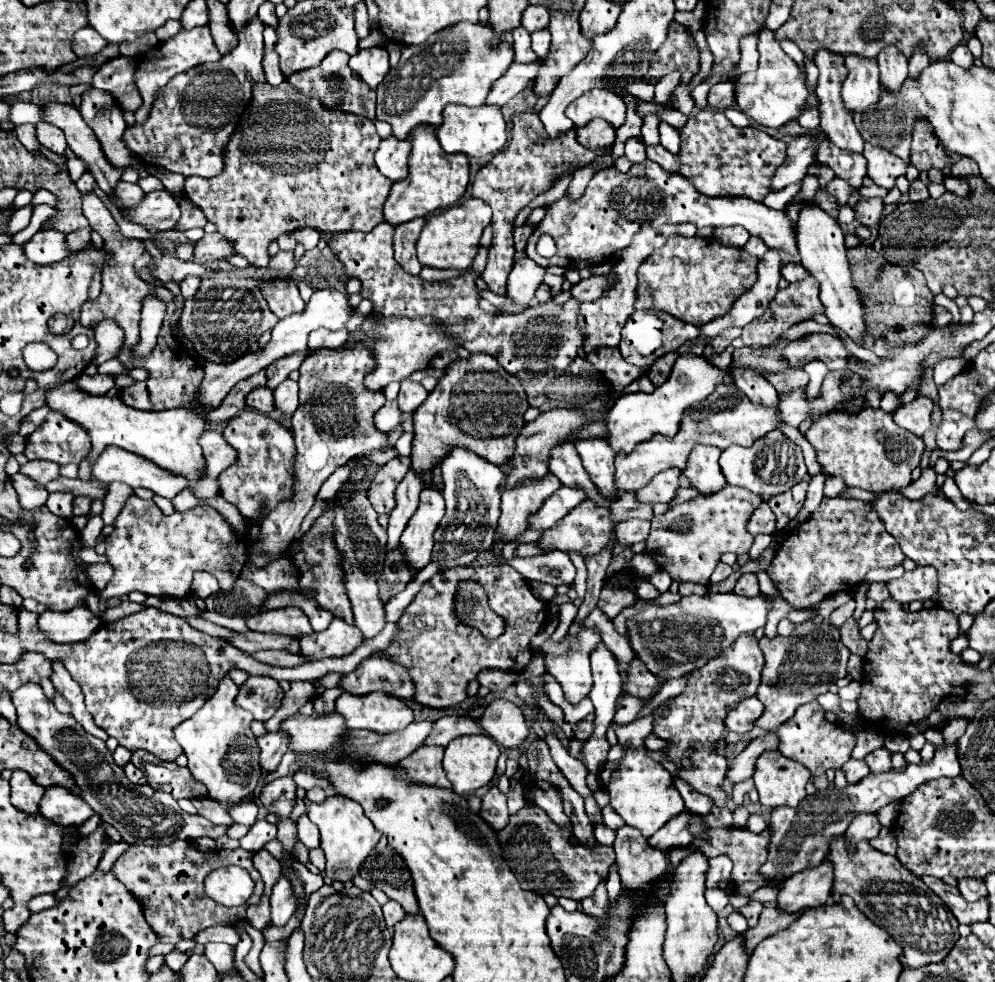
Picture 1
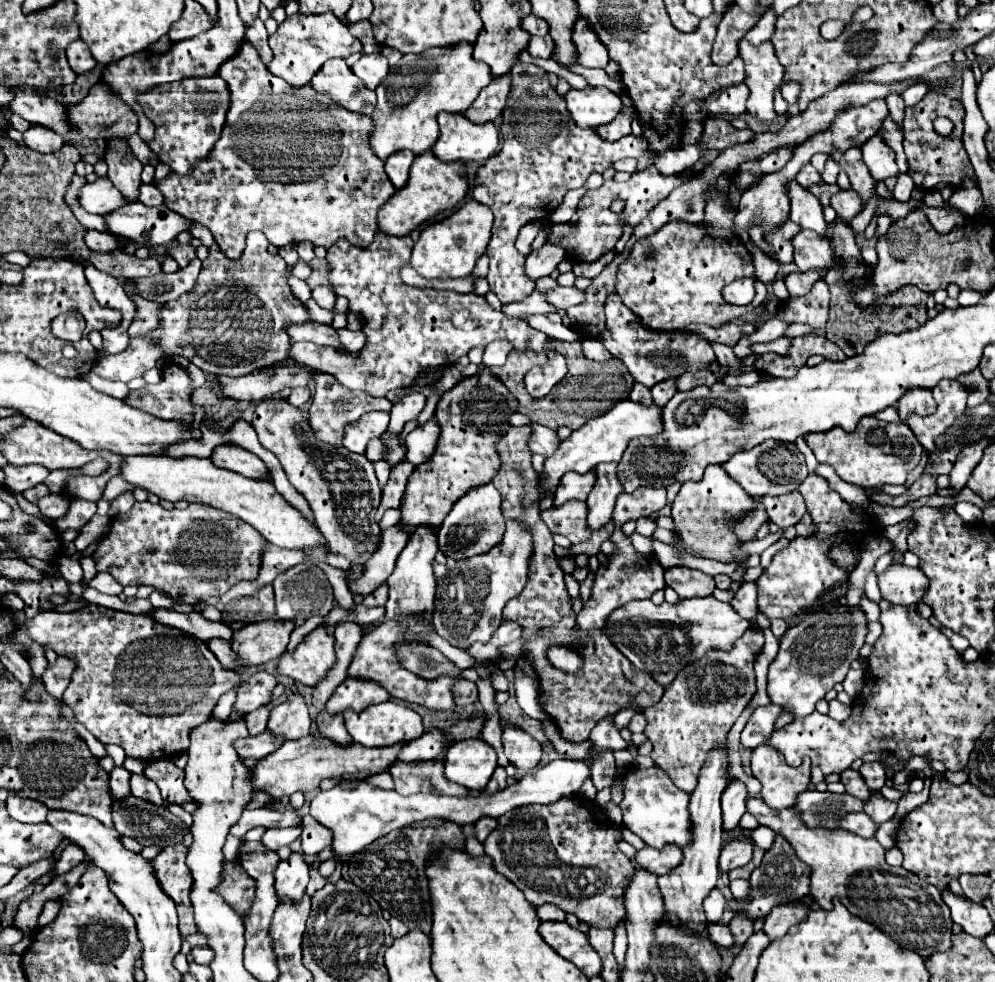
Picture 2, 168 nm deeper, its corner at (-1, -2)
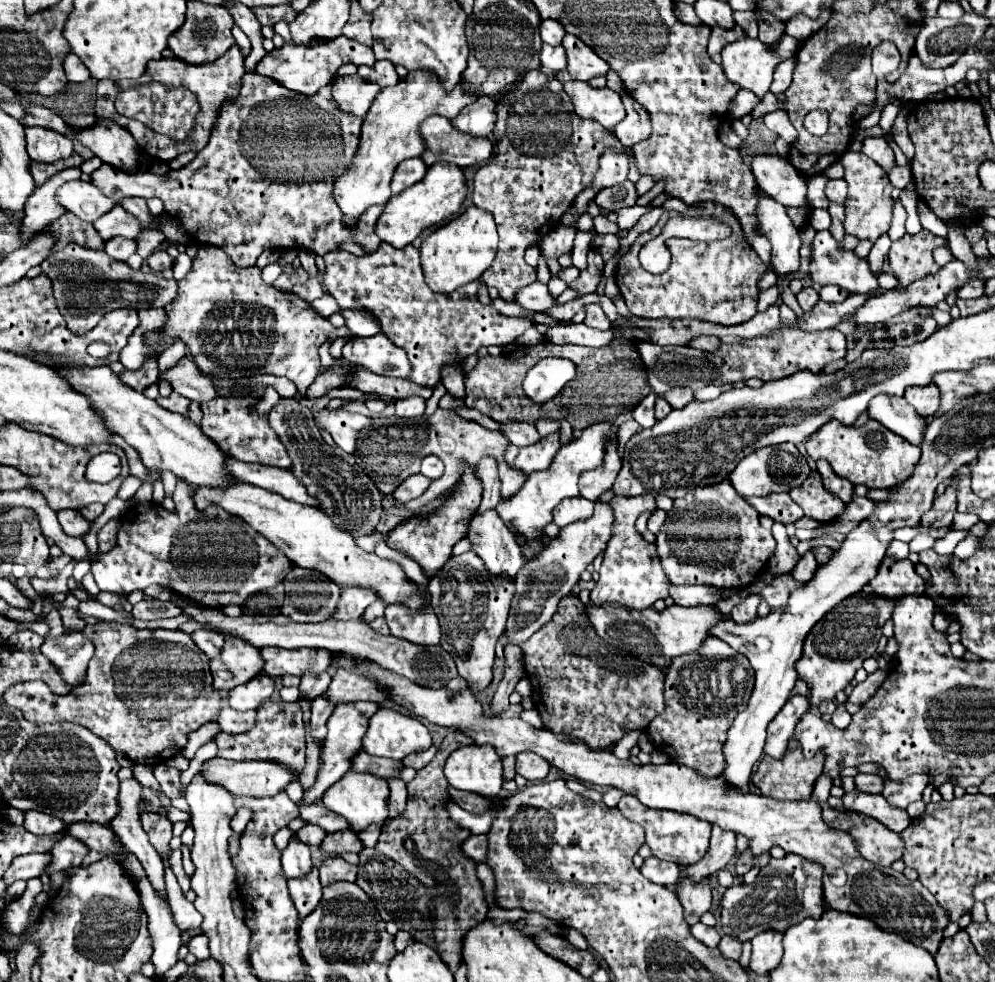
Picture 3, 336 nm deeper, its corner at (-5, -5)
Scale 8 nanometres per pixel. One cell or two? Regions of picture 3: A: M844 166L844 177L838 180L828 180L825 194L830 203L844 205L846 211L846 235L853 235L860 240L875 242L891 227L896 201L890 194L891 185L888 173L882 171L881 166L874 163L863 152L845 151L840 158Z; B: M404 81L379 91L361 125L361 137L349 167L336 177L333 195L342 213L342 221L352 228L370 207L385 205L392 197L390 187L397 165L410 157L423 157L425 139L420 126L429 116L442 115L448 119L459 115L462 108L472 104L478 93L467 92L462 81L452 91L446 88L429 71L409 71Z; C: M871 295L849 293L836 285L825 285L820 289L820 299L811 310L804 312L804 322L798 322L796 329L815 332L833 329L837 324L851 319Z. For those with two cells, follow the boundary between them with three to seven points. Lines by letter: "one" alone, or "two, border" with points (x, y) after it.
A: two, border (843, 177), (847, 185), (844, 205)
B: one
C: two, border (850, 293), (841, 301), (830, 302), (822, 298), (820, 299)

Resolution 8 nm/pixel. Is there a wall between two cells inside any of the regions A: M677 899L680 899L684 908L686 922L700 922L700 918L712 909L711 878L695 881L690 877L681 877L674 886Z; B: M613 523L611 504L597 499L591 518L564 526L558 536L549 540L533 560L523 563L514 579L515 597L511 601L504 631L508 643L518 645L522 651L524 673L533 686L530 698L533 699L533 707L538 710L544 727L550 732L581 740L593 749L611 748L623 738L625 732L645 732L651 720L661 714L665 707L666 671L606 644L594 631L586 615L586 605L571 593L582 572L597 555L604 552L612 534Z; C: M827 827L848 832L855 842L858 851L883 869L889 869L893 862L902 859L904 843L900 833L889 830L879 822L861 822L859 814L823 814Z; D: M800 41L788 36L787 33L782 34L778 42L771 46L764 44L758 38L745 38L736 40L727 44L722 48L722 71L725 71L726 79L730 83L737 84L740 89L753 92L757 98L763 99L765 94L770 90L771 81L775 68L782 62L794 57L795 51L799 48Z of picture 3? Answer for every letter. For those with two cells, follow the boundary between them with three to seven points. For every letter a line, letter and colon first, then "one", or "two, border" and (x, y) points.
A: one
B: two, border (570, 594), (567, 594), (559, 602), (547, 622), (518, 645)
C: one
D: one

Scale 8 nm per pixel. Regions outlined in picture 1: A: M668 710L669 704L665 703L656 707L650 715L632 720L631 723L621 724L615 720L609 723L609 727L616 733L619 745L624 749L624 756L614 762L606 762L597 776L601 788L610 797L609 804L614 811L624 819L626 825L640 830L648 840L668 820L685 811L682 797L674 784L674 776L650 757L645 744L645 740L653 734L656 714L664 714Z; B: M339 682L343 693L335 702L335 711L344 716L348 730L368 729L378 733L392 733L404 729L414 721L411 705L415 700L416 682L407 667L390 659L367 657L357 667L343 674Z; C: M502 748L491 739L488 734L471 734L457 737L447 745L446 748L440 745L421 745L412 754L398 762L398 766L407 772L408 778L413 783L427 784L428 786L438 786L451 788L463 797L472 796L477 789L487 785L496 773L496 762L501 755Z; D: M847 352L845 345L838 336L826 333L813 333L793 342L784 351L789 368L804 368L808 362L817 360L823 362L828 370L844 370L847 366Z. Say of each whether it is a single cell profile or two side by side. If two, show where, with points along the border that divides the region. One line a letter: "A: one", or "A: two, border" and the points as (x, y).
A: one
B: two, border (343, 691), (348, 690), (352, 693), (363, 694), (369, 691), (383, 690), (410, 703)
C: two, border (445, 748), (442, 756), (442, 766), (451, 787)
D: one

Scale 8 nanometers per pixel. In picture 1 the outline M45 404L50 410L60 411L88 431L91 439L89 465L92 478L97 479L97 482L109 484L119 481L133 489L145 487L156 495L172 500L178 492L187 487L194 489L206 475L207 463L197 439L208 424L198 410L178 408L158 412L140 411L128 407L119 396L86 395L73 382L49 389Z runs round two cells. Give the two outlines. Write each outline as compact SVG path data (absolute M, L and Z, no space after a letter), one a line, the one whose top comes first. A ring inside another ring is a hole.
M73 382L49 389L45 404L50 410L60 411L72 422L86 428L91 439L90 460L94 460L105 447L115 446L148 459L169 474L179 475L189 489L194 489L206 475L207 463L197 439L208 424L198 410L140 411L128 407L119 396L86 395Z
M108 446L104 451L100 452L94 460L89 461L91 466L92 478L97 479L97 482L109 484L119 481L125 486L130 486L133 489L145 487L154 491L156 495L161 495L166 499L172 500L178 492L187 488L185 479L179 475L169 474L168 471L161 470L161 467L153 465L148 459L143 459L139 455L125 451L121 447Z

